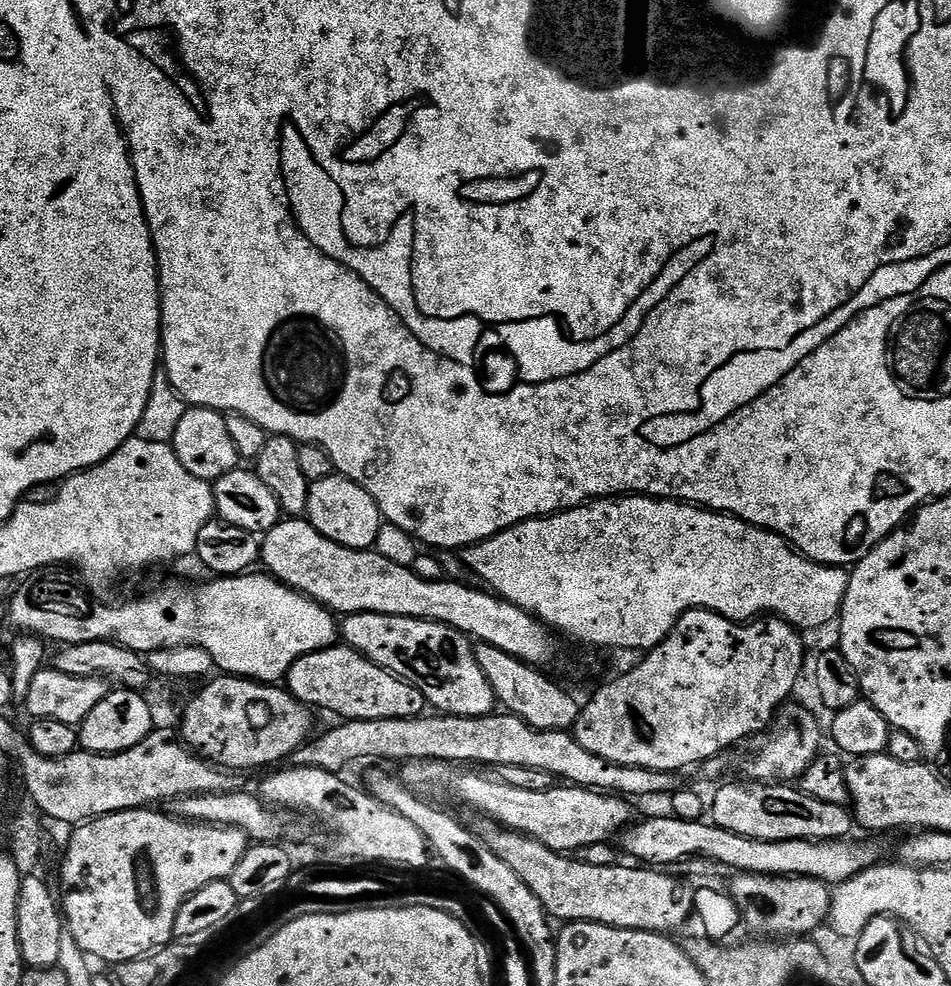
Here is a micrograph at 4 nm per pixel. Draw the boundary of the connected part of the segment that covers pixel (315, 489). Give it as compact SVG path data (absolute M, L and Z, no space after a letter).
M334 474L330 478L322 478L322 482L314 482L308 490L308 523L313 524L323 536L338 542L347 548L371 549L378 538L378 530L382 523L380 507L366 494L362 486L358 486L345 476Z

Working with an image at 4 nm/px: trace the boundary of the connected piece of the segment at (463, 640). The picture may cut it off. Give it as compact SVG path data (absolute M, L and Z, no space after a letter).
M353 612L343 617L342 640L347 647L353 648L356 652L361 652L370 662L382 666L388 672L392 672L398 678L402 678L406 683L412 684L418 690L422 690L425 701L427 701L431 707L433 704L433 706L436 707L433 709L435 709L437 713L450 716L486 716L497 707L498 701L494 690L490 686L490 682L486 682L486 674L482 674L482 666L478 666L478 662L476 661L473 641L456 628L451 628L445 624L436 624L433 620L415 620L414 618L406 618L405 616L387 616L386 614L378 614L377 612Z

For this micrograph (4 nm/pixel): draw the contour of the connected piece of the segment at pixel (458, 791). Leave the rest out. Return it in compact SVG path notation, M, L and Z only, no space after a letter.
M412 762L402 775L403 783L409 786L416 784L441 784L448 788L448 792L456 800L461 800L468 808L480 812L481 817L494 820L501 828L508 828L512 832L520 832L524 836L542 842L550 850L561 854L576 854L581 848L594 846L611 841L611 836L619 837L624 829L633 823L632 808L627 799L615 794L605 794L586 788L575 786L554 786L550 790L518 790L518 786L506 786L500 780L493 780L491 775L479 776L479 771L464 770L468 772L451 772L449 765L444 762Z

